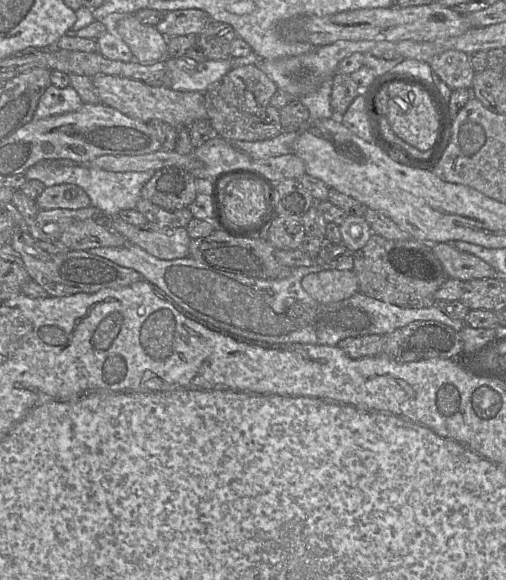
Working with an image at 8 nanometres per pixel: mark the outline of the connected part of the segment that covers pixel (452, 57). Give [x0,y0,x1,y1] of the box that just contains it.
[429,50,475,90]

